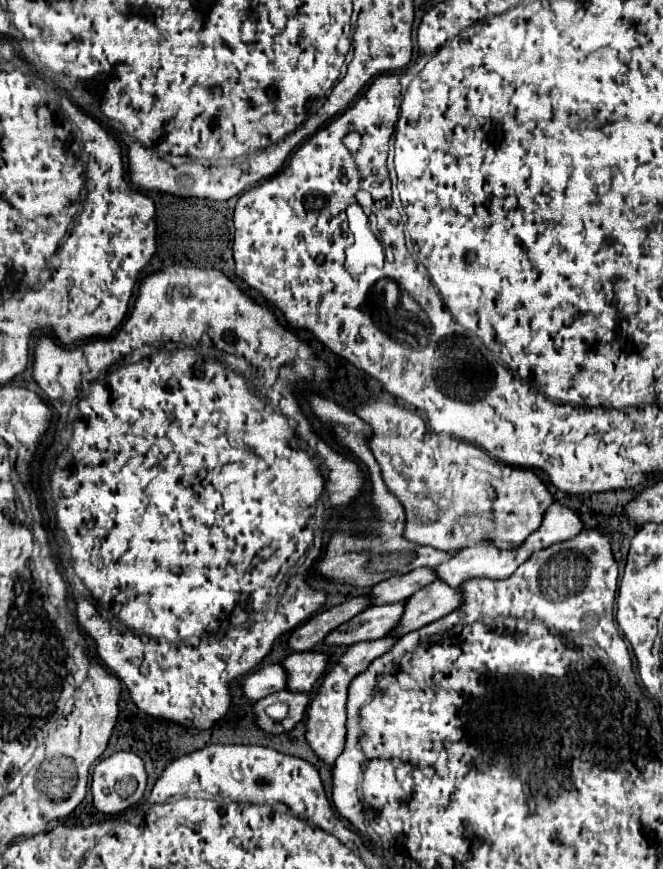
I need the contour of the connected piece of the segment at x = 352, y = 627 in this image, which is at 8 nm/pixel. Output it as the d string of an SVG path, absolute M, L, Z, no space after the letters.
M391 603L391 605L381 605L381 607L369 607L367 611L361 611L355 615L355 619L349 619L343 623L343 627L337 627L327 635L323 641L327 647L339 647L339 645L355 645L361 641L371 641L371 639L381 639L385 637L399 621L403 613L403 603Z

